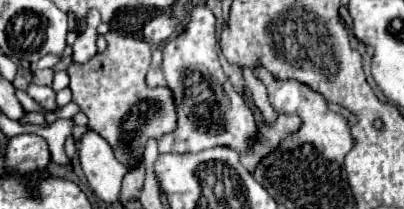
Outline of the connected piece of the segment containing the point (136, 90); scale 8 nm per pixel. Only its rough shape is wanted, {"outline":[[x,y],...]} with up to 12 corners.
{"outline":[[116,31],[70,63],[72,101],[120,163],[176,131],[150,43]]}

